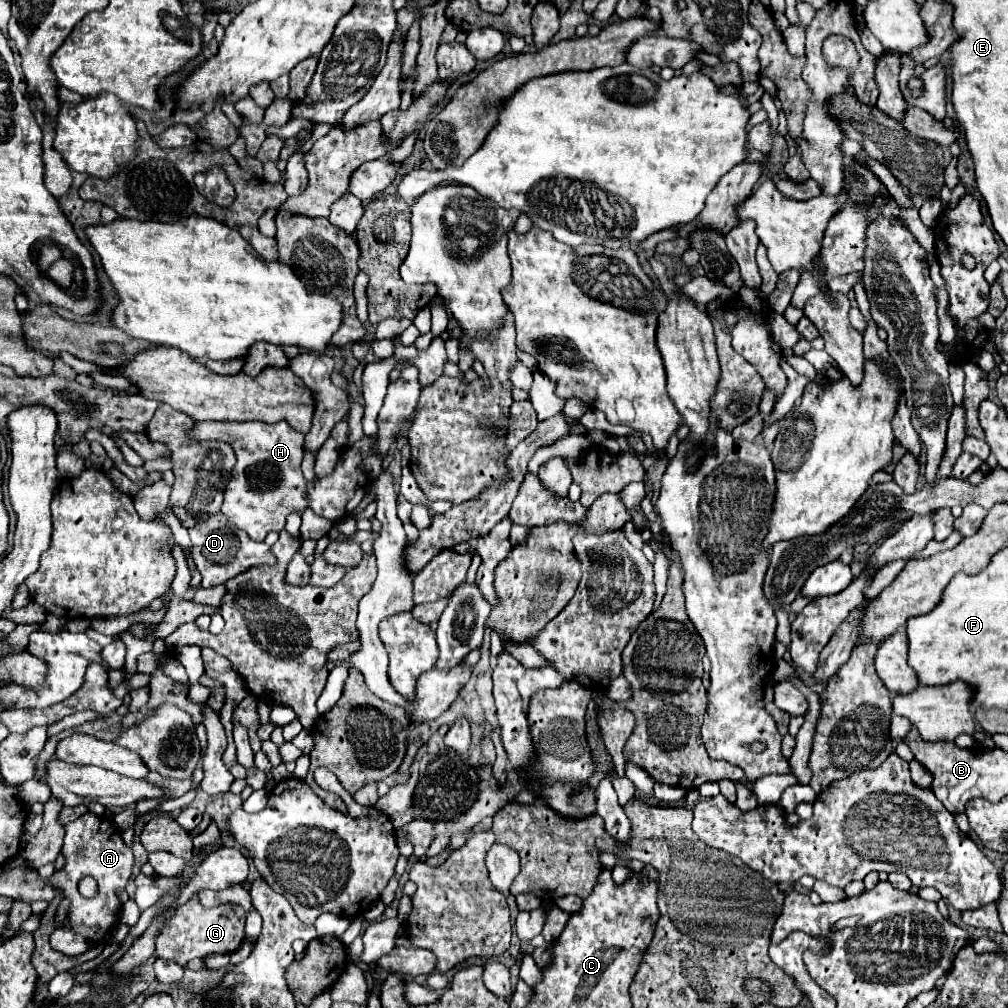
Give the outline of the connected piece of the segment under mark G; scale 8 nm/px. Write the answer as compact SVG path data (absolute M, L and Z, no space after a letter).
M194 893L182 907L176 909L172 923L168 923L160 937L156 939L156 955L160 959L174 961L178 965L186 965L190 959L204 959L210 955L230 955L234 953L246 933L244 933L244 923L246 923L246 913L238 905L220 905L214 909L206 909L200 901L198 895Z

